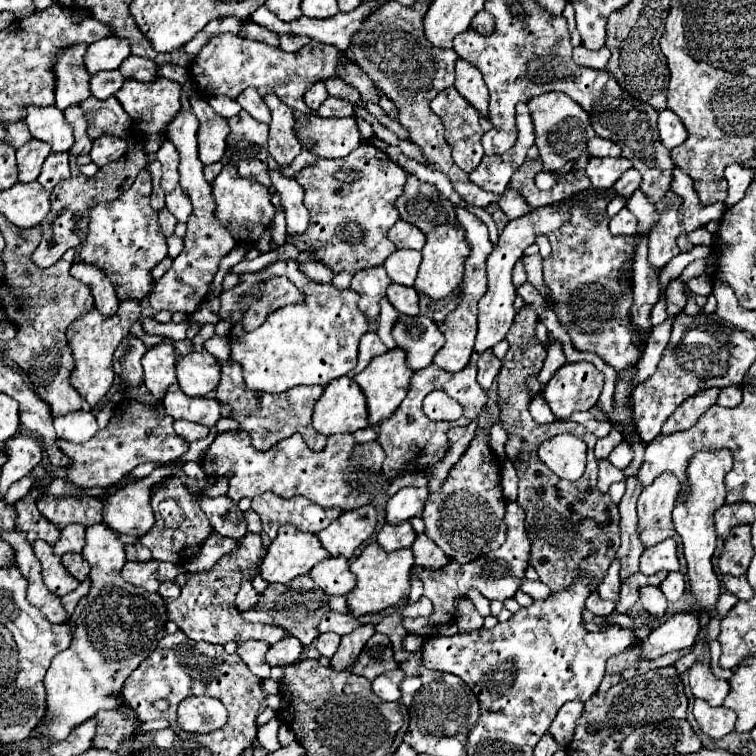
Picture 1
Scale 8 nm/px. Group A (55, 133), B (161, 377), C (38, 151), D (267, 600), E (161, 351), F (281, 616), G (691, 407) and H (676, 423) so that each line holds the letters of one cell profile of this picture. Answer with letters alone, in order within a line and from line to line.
A
B E
C
D F
G H

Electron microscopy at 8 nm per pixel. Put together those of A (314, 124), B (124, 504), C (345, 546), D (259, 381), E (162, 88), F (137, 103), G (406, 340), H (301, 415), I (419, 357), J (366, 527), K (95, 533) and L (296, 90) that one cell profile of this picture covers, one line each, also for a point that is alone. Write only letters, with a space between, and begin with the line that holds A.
A
B
C J
D
E F
G I
H
K
L

